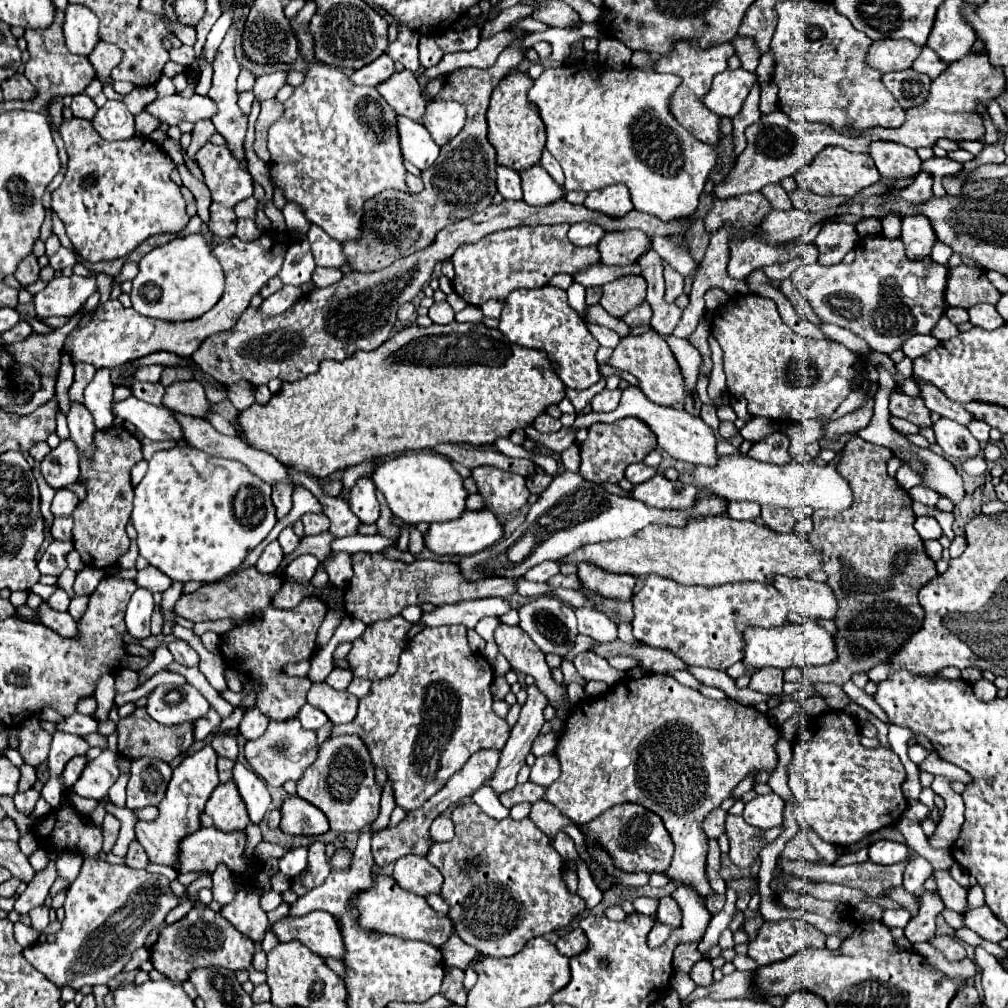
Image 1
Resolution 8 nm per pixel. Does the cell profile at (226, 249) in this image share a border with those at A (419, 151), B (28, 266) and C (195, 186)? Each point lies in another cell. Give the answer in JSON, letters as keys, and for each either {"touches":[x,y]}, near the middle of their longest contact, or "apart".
{"A":"apart","B":"apart","C":"apart"}

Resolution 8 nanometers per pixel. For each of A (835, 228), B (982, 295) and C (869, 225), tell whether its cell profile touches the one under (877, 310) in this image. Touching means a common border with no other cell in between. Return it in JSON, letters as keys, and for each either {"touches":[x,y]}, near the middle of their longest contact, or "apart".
{"A":{"touches":[828,265]},"B":{"touches":[946,285]},"C":{"touches":[870,236]}}

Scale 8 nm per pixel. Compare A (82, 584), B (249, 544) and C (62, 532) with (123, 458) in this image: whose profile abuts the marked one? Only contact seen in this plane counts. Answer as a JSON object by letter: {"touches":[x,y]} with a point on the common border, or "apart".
{"A":{"touches":[95,567]},"B":{"touches":[132,503]},"C":{"touches":[72,527]}}

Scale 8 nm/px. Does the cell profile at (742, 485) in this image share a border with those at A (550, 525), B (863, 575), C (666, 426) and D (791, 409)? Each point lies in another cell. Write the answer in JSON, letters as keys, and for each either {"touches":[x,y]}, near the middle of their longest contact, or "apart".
{"A":{"touches":[720,496]},"B":{"touches":[851,493]},"C":{"touches":[707,465]},"D":"apart"}

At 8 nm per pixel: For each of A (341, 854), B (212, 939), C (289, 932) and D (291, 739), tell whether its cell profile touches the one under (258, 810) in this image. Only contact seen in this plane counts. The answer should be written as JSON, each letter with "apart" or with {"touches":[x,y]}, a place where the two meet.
{"A":"apart","B":"apart","C":"apart","D":{"touches":[259,775]}}

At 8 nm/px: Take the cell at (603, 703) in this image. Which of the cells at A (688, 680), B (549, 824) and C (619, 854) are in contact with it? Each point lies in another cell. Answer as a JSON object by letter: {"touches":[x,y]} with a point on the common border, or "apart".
{"A":{"touches":[680,682]},"B":{"touches":[559,810]},"C":{"touches":[651,811]}}

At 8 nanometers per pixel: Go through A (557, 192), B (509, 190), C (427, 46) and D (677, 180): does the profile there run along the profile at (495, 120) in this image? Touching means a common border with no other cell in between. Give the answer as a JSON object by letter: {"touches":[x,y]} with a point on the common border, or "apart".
{"A":{"touches":[529,167]},"B":{"touches":[508,167]},"C":"apart","D":{"touches":[537,113]}}

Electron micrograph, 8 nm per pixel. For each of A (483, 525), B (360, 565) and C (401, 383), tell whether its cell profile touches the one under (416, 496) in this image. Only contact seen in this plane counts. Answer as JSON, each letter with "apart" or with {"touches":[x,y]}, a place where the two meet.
{"A":{"touches":[448,519]},"B":"apart","C":{"touches":[411,450]}}

